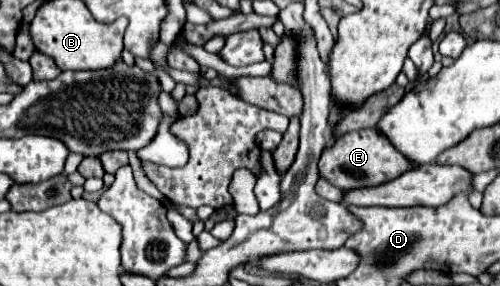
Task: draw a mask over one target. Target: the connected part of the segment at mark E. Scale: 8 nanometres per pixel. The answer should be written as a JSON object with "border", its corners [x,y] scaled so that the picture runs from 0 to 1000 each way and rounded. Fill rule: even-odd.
{"border":[[[720,451],[676,479],[676,493],[664,514],[648,521],[636,577],[640,577],[640,612],[688,668],[752,654],[800,619],[808,598],[820,598],[824,584],[836,584],[820,556],[808,556],[808,542],[800,542],[800,528],[784,514],[772,472],[760,472],[760,458],[752,451]]]}

